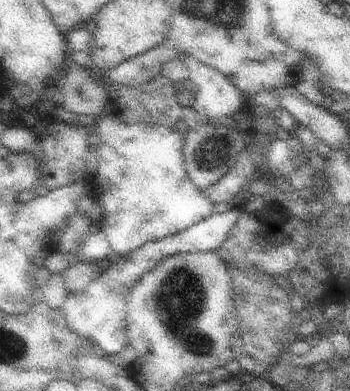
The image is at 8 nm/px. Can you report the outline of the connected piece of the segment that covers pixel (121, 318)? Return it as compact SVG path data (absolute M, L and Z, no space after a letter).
M237 205L233 211L225 211L225 213L213 213L207 219L203 219L197 225L191 225L185 231L179 231L171 237L153 241L153 243L145 243L143 247L127 253L127 255L117 255L111 259L111 265L107 269L103 269L103 273L93 279L87 287L85 293L75 295L69 293L65 297L65 303L61 305L61 313L67 321L67 325L79 333L81 337L85 337L87 341L93 341L107 357L109 355L117 355L121 351L125 351L129 347L129 337L127 337L127 297L133 289L133 285L143 279L143 275L147 271L151 271L153 267L159 267L159 263L167 257L179 255L179 253L207 253L207 251L217 251L219 245L227 239L227 235L231 233L233 225L237 223L241 213L241 207Z

